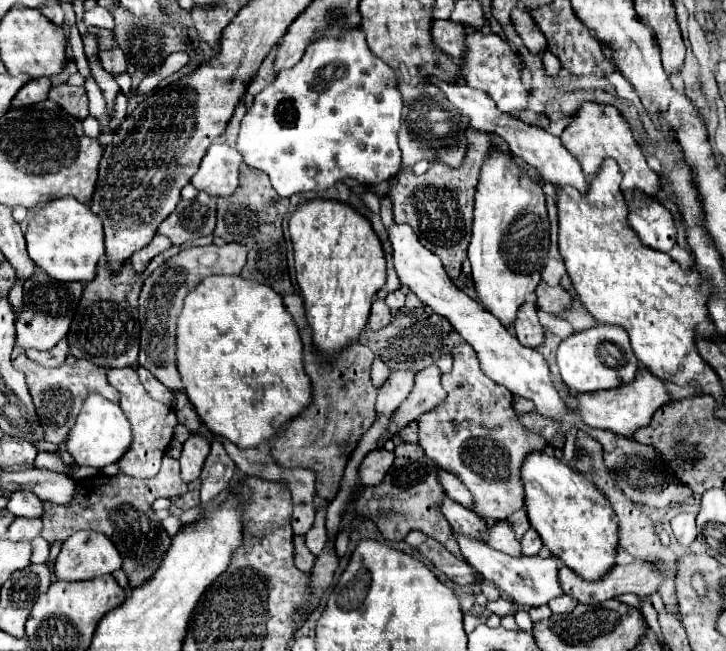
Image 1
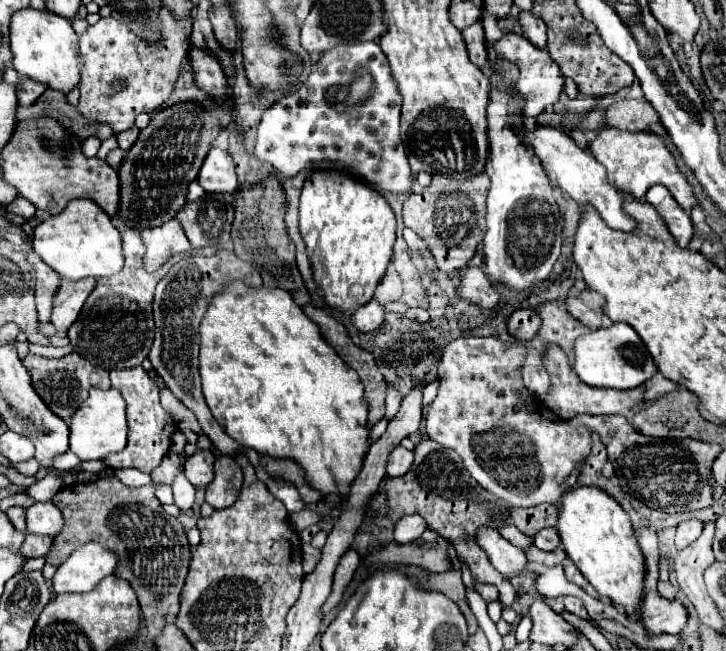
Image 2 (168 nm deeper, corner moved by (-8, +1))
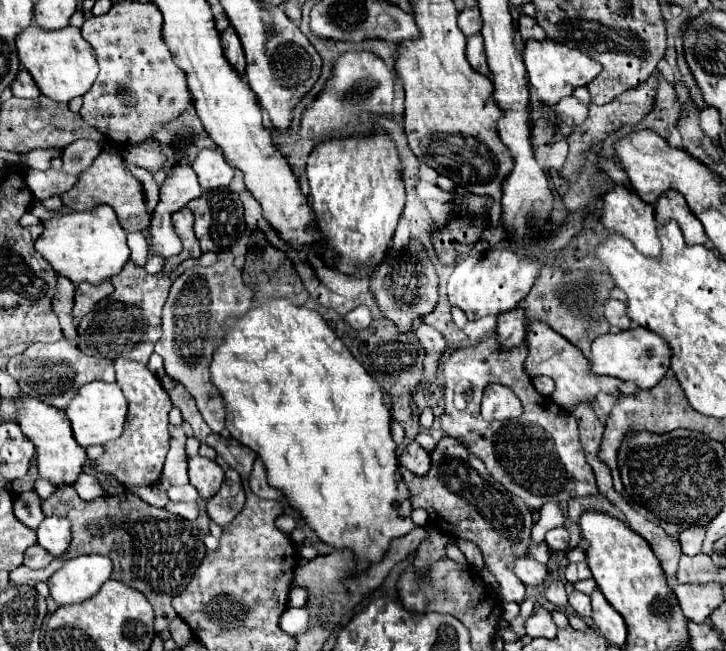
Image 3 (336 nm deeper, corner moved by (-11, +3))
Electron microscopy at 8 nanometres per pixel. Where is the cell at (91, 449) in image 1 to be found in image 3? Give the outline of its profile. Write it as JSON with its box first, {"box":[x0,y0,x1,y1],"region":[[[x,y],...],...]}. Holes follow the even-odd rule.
{"box":[65,382,127,448],"region":[[[91,382],[79,388],[79,396],[71,400],[71,404],[65,408],[67,418],[71,420],[73,436],[79,446],[89,448],[93,444],[107,444],[111,440],[117,440],[123,434],[123,426],[127,420],[127,400],[119,388],[119,384],[105,384],[105,382]]]}

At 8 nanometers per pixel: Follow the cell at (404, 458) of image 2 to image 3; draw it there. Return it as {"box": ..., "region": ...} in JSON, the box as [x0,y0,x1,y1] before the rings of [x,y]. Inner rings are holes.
{"box":[399,442,429,476],"region":[[[411,442],[399,454],[399,464],[403,468],[407,468],[409,472],[417,474],[417,476],[423,476],[427,472],[427,468],[429,468],[429,456],[427,456],[427,452],[417,442]]]}

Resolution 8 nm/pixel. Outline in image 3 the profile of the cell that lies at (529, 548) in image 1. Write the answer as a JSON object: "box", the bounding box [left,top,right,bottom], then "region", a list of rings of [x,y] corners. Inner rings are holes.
{"box":[545,526,569,552],"region":[[[561,526],[561,528],[553,528],[545,534],[545,544],[551,548],[551,550],[561,550],[565,552],[569,548],[569,532]]]}

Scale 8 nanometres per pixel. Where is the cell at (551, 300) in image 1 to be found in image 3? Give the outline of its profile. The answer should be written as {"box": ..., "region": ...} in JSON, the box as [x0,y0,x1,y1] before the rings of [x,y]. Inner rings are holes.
{"box":[603,300,633,330],"region":[[[607,300],[603,304],[603,314],[605,314],[605,320],[611,324],[613,330],[625,330],[633,324],[631,320],[627,320],[625,304],[621,300]]]}

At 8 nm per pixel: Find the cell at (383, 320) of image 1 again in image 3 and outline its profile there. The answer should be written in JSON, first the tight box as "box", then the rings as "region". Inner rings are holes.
{"box":[345,306,371,330],"region":[[[357,306],[355,310],[351,310],[347,316],[345,316],[345,320],[355,328],[355,330],[363,330],[363,328],[367,328],[369,324],[371,324],[371,312],[369,312],[369,308],[367,306]]]}

